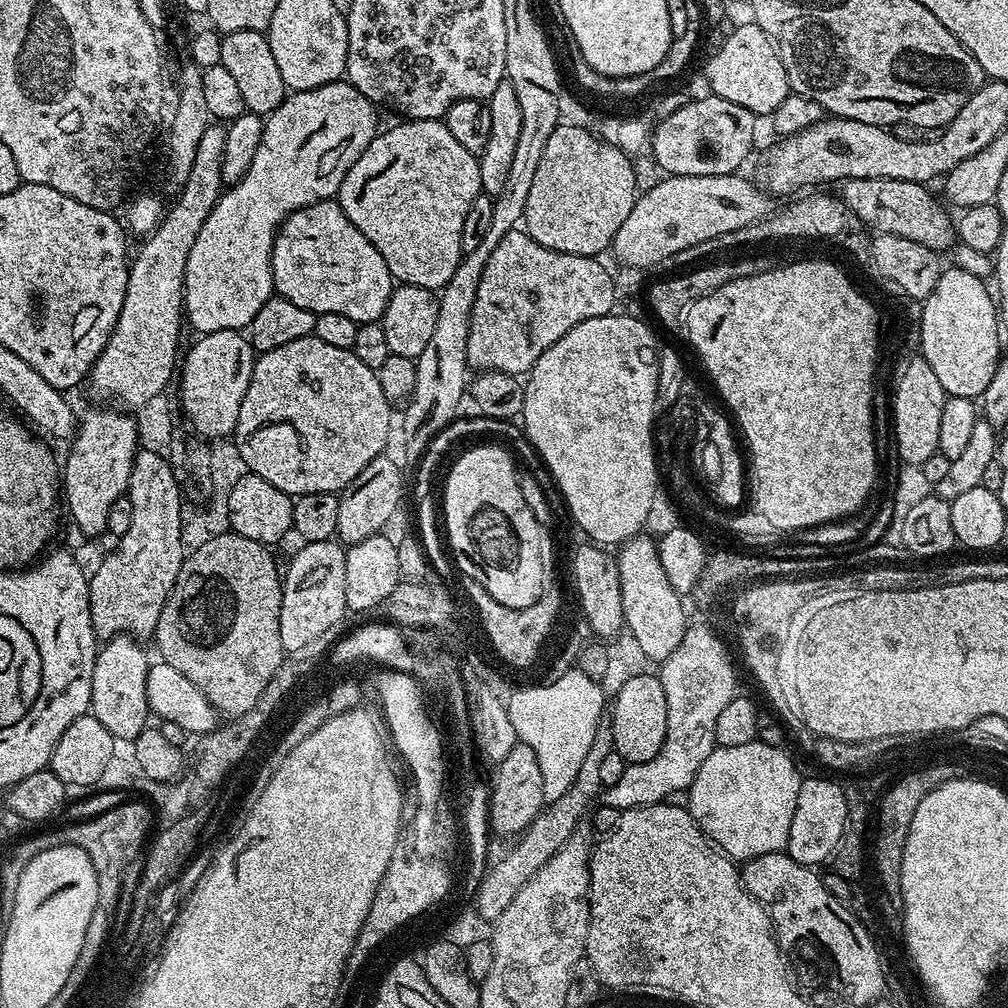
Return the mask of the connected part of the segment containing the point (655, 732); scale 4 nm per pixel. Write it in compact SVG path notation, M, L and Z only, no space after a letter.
M643 670L615 694L610 704L612 747L629 764L650 762L662 750L666 738L666 690L662 690L659 675Z

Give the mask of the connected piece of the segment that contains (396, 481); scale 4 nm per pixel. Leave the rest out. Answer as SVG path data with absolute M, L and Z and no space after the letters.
M385 454L374 458L374 462L370 462L370 466L366 466L366 470L362 470L362 474L358 474L358 478L354 478L354 482L350 482L339 493L336 536L345 545L351 546L371 536L379 536L391 522L392 515L404 496L404 476L390 456Z

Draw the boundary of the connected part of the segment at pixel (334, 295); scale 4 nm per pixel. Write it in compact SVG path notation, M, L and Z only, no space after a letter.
M335 199L320 200L291 212L272 243L275 295L317 314L346 314L355 324L375 324L390 302L394 281L382 254L346 218Z

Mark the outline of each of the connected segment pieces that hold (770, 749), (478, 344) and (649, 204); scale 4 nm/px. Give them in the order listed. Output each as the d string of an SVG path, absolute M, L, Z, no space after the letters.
M761 740L746 742L746 746L715 747L702 762L702 770L694 778L686 793L688 813L698 822L704 835L736 862L747 862L762 854L774 854L787 849L790 838L790 822L794 822L794 806L798 806L798 790L802 773L787 756L783 747L764 745Z
M523 230L506 234L498 246L494 246L494 254L490 254L490 260L482 270L482 280L478 282L478 296L474 298L466 342L469 365L476 370L505 372L519 377L531 372L538 358L542 358L542 354L546 354L546 350L550 350L558 338L574 330L574 326L590 318L609 315L618 304L614 294L613 273L607 272L600 262L595 256L562 254L558 250L550 250L534 242L534 238L530 238Z
M743 175L731 176L670 176L657 182L636 197L634 210L630 210L630 218L622 222L618 234L612 239L611 251L616 252L621 265L628 265L643 270L650 270L655 264L671 261L678 250L686 250L690 246L698 246L698 242L710 242L722 234L730 234L734 230L742 230L746 226L765 220L774 211L773 197L763 187L743 180Z

